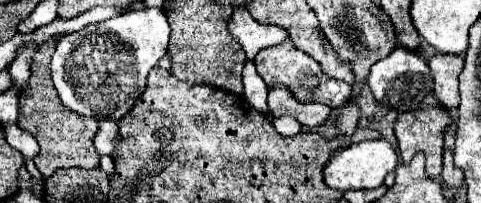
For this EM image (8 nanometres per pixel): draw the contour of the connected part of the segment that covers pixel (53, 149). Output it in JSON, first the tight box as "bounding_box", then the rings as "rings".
{"bounding_box":[17,40,99,178],"rings":[[[47,40],[39,50],[35,52],[35,58],[31,60],[31,78],[27,84],[27,90],[21,90],[19,94],[19,118],[17,124],[31,132],[39,142],[39,154],[35,156],[35,166],[41,172],[43,178],[49,178],[59,168],[97,168],[99,166],[99,154],[93,146],[93,136],[97,128],[97,120],[91,116],[81,116],[69,110],[61,104],[53,82],[51,82],[51,56],[55,52],[55,40]]]}

